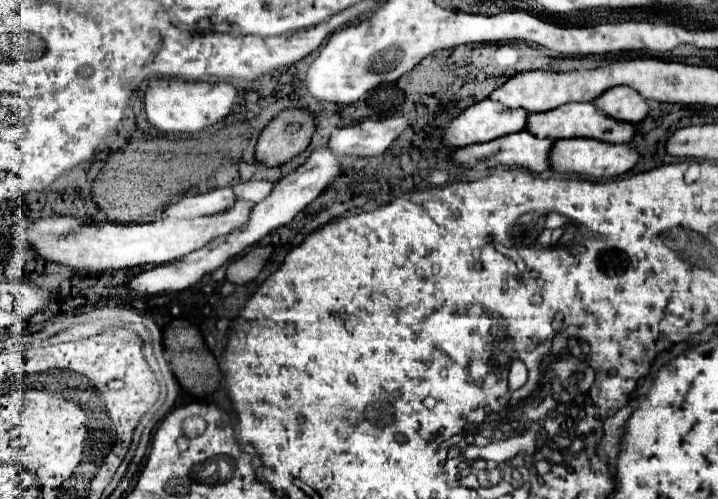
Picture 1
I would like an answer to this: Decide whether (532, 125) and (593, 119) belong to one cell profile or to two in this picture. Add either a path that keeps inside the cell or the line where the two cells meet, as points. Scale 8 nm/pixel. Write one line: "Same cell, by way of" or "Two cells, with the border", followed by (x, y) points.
Same cell, by way of (563, 119)

